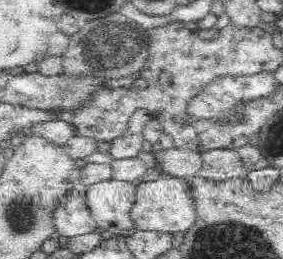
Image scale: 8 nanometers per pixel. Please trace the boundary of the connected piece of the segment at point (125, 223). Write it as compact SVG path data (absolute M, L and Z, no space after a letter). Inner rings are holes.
M112 177L83 188L92 220L104 231L120 233L133 227L130 213L135 201L136 183Z

